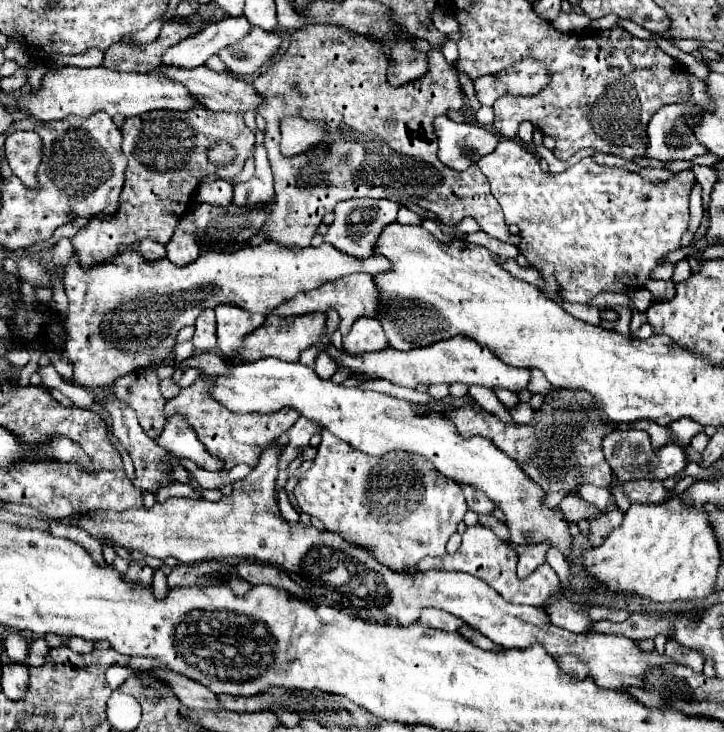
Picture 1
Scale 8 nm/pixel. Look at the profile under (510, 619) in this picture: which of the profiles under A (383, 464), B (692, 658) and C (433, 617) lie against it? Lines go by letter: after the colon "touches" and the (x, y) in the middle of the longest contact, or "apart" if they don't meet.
A: touches (398, 570)
B: touches (671, 657)
C: touches (444, 610)

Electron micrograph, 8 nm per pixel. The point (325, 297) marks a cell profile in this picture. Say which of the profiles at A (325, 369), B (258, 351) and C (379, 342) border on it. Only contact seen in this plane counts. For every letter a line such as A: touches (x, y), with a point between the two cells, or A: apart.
A: apart
B: touches (301, 315)
C: touches (357, 320)

